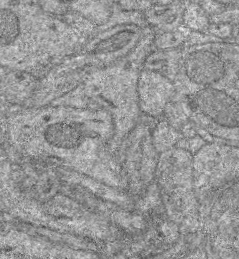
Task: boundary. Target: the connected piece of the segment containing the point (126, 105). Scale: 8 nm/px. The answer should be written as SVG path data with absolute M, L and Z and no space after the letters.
M151 26L141 28L140 39L135 48L116 62L89 74L80 84L86 97L99 106L98 110L110 113L114 124L114 133L108 142L108 149L115 154L124 138L134 128L142 115L139 107L138 79L144 69L146 58L156 50L154 42L158 32Z

